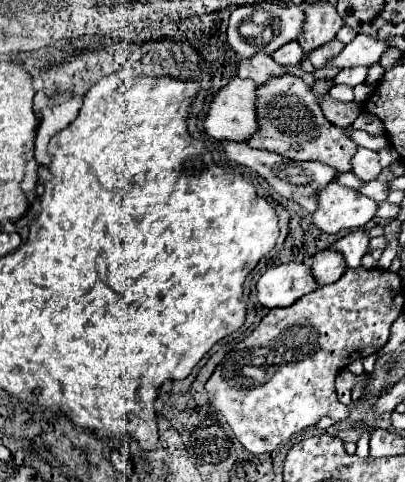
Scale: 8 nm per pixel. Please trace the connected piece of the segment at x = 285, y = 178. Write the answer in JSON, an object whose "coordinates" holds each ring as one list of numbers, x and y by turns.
{"coordinates":[[229,141,229,143,223,143,223,147,225,147,225,151,227,151,227,155,229,155,231,161,235,161,239,165,245,165,245,167,249,167,253,171,257,171,261,177,267,179,267,183,279,195,297,201,309,213,313,213,315,207,317,207,317,195,319,195,319,191,339,175,339,171,333,171,333,167,329,167,325,163,301,163,301,161,283,159,277,153,259,151,259,149,249,147,247,143,233,143,233,141]]}

